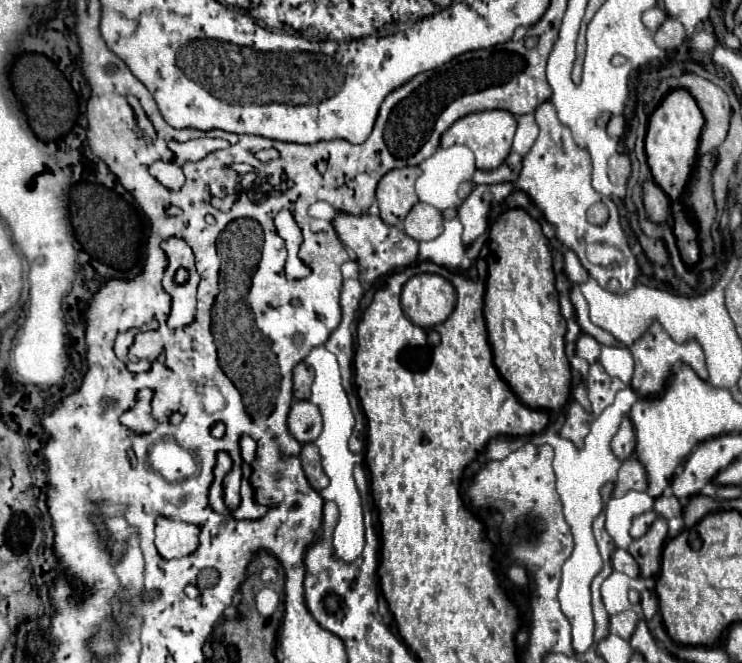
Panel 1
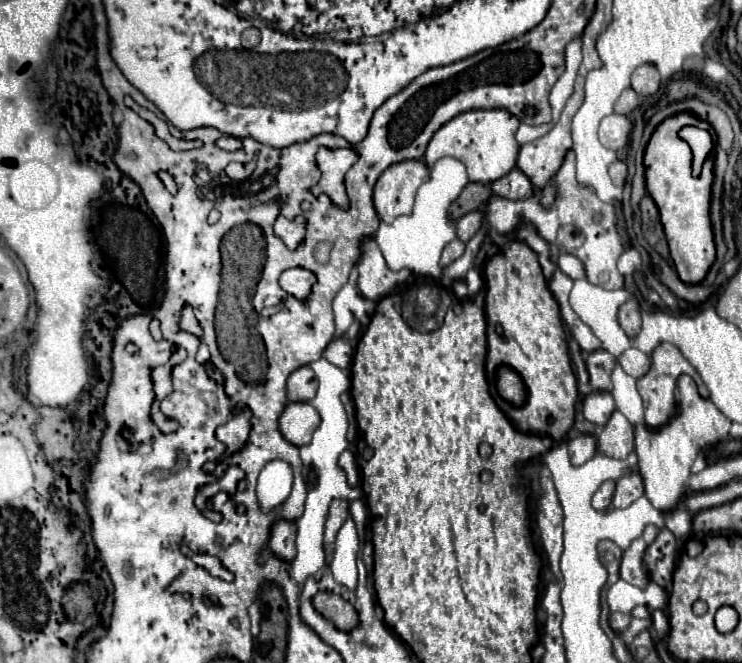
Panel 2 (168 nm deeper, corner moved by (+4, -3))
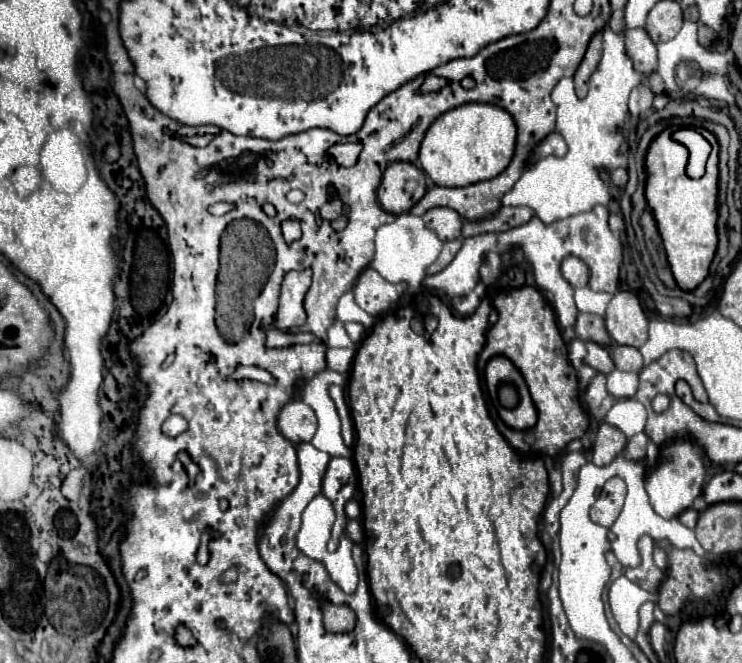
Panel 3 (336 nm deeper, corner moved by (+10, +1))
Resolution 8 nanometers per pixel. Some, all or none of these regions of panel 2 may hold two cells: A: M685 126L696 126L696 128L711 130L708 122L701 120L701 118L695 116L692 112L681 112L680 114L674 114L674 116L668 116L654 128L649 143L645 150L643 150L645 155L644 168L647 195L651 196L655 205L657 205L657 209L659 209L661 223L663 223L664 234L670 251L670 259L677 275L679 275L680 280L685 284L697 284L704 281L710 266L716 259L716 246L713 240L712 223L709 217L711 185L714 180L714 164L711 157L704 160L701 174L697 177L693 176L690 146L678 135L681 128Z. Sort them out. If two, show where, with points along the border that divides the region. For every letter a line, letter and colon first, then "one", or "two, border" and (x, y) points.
A: one

